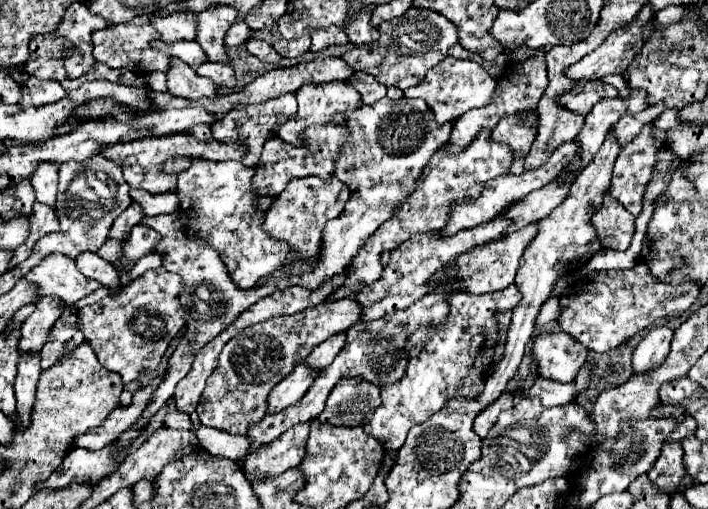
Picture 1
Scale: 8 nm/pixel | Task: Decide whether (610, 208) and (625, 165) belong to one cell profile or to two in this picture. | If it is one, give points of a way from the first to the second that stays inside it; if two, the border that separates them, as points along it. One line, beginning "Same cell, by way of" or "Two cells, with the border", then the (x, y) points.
Two cells, with the border (610, 188), (613, 197), (615, 197), (615, 199), (618, 199), (623, 204), (623, 207), (626, 207), (633, 214), (633, 216), (636, 217), (636, 219)

